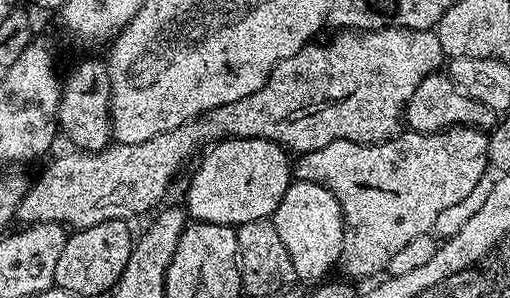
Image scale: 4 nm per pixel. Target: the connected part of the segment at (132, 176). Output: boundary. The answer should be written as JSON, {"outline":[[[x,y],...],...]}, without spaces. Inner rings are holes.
{"outline":[[[426,28],[339,30],[336,31],[336,33],[336,36],[333,37],[332,40],[327,40],[324,44],[319,44],[320,42],[309,43],[297,54],[293,54],[293,58],[285,58],[285,62],[281,62],[271,71],[271,77],[268,78],[266,86],[253,94],[249,94],[245,98],[241,98],[237,102],[225,104],[220,108],[213,108],[208,112],[196,116],[194,120],[188,120],[187,123],[177,126],[168,132],[157,134],[145,142],[137,142],[136,144],[112,142],[99,152],[70,150],[71,152],[65,153],[64,156],[57,157],[56,160],[44,170],[39,181],[37,181],[36,184],[34,181],[34,183],[28,187],[25,198],[21,202],[17,213],[18,219],[20,221],[23,219],[23,222],[38,222],[44,218],[62,218],[75,230],[88,228],[89,226],[97,226],[97,222],[105,222],[106,220],[134,221],[134,216],[139,216],[142,212],[149,211],[150,208],[162,198],[163,191],[167,188],[167,183],[178,174],[179,167],[181,167],[198,148],[204,147],[203,149],[206,149],[208,146],[214,145],[224,138],[261,138],[262,140],[272,140],[274,144],[282,144],[284,148],[295,154],[308,152],[309,150],[317,150],[321,146],[329,146],[329,142],[337,142],[338,140],[352,140],[358,144],[379,144],[382,140],[393,139],[393,137],[398,136],[400,132],[404,131],[407,103],[409,102],[409,98],[413,98],[413,90],[417,90],[417,86],[425,77],[438,73],[440,69],[442,69],[439,67],[442,66],[443,60],[445,64],[445,53],[438,35],[436,35],[434,31]]]}

